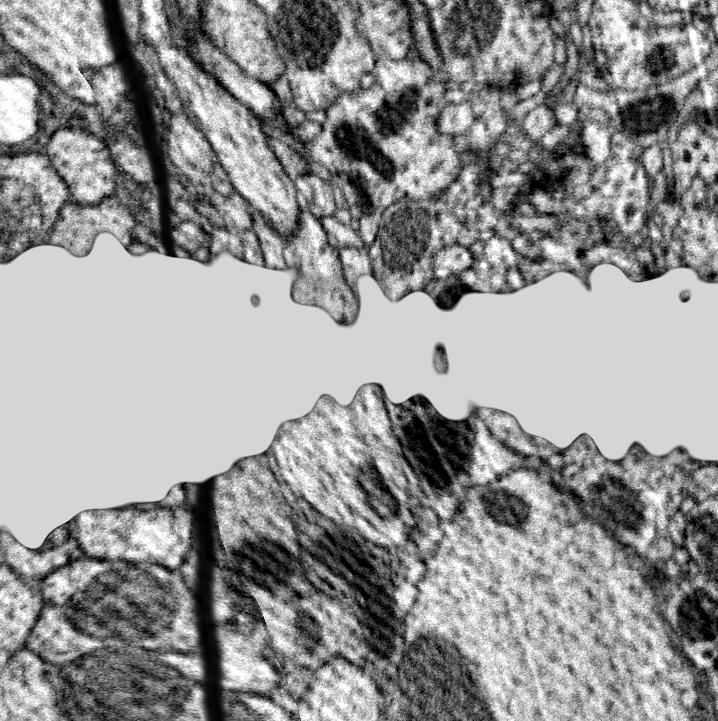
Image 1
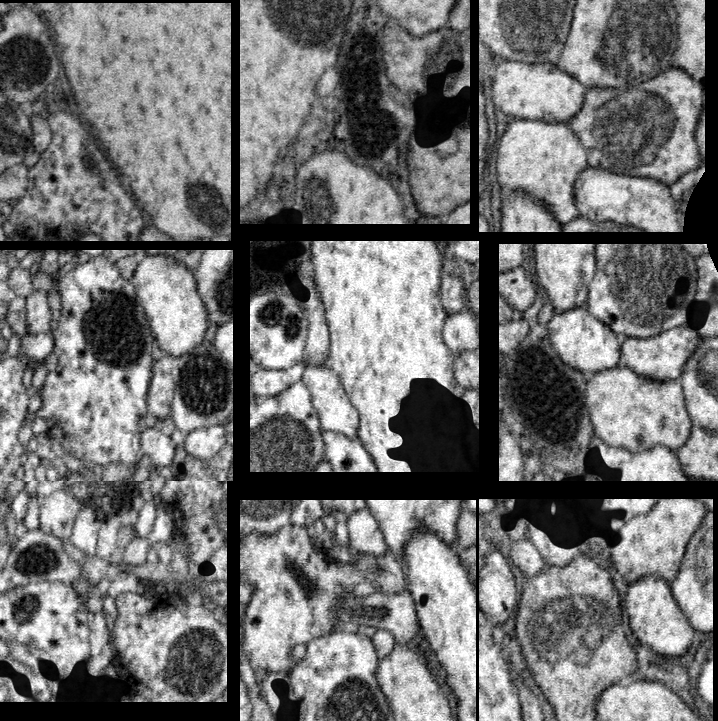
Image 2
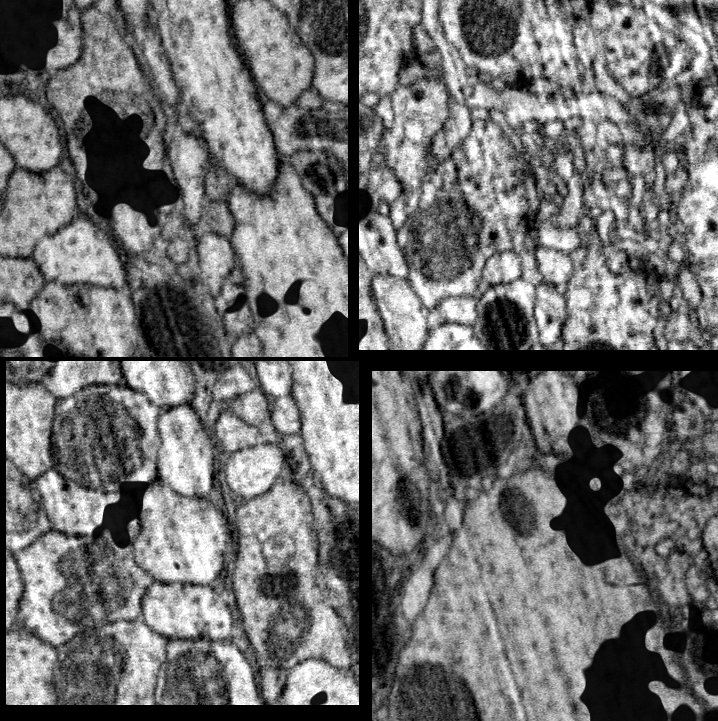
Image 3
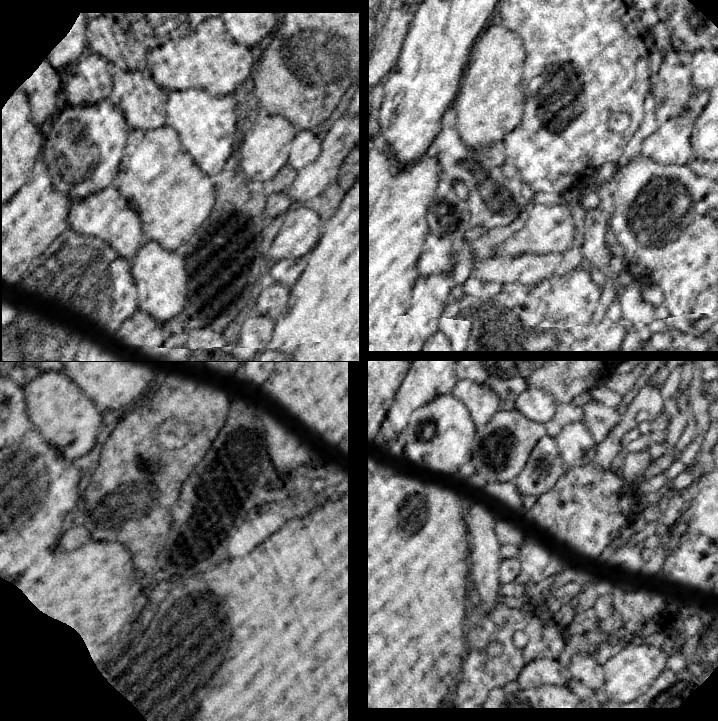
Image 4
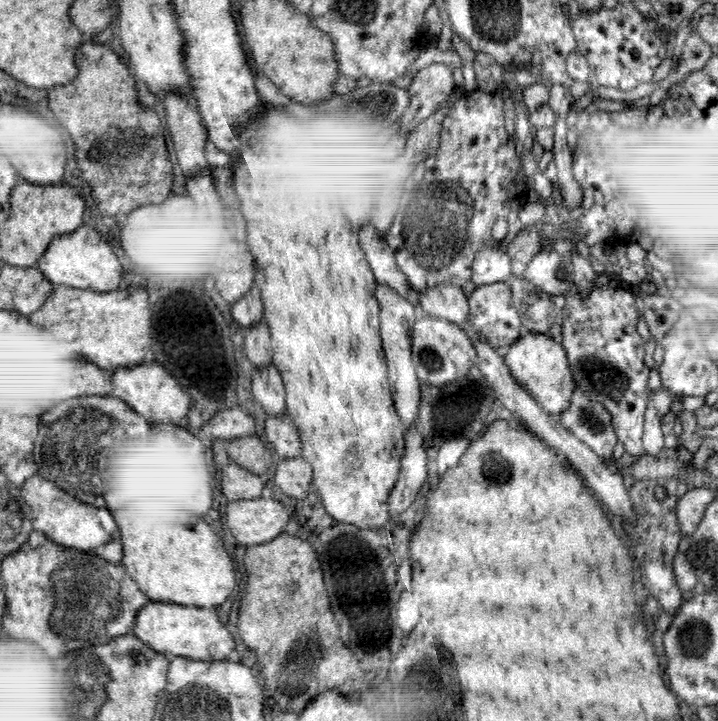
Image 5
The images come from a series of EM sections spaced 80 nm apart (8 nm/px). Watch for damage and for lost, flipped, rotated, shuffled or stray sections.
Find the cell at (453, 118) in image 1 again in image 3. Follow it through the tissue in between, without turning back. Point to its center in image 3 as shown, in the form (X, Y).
(461, 118)

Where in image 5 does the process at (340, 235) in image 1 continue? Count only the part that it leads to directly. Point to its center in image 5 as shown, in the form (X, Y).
(386, 271)

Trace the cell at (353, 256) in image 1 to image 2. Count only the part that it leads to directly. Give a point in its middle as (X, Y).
(327, 397)

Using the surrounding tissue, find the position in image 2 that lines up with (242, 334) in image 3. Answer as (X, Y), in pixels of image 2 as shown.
(474, 381)

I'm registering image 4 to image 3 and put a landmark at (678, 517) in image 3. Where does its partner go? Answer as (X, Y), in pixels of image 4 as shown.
(527, 635)

